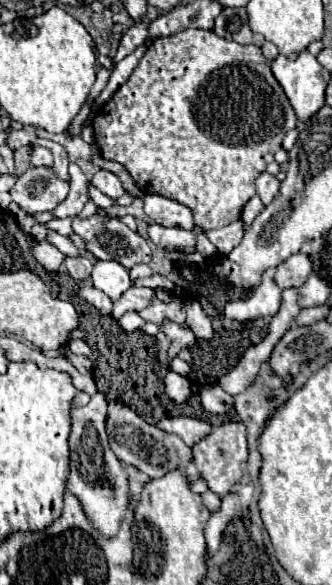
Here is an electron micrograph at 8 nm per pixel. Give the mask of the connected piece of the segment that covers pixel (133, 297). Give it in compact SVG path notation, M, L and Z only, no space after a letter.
M131 286L123 296L121 296L121 300L115 300L113 302L113 312L111 312L111 316L115 318L115 320L119 320L125 312L129 312L129 310L141 310L141 308L145 308L151 300L155 298L155 292L151 290L151 288L135 288L135 286Z

